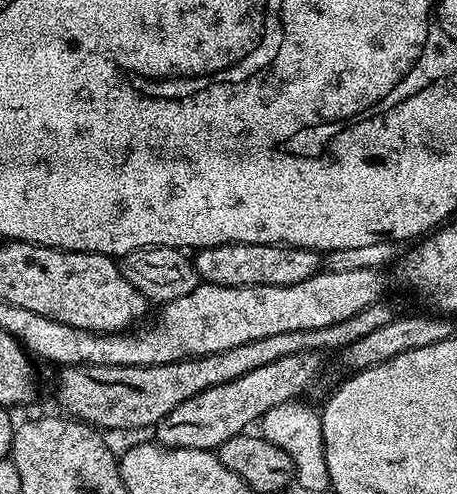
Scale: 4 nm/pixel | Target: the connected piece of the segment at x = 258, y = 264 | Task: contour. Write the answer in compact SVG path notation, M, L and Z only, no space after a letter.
M223 243L199 248L195 252L194 262L196 272L205 283L223 287L285 287L314 277L321 270L322 255L305 247L285 247L279 243Z

